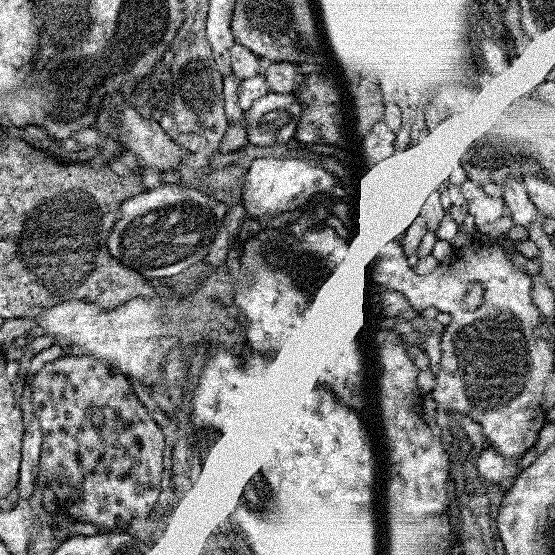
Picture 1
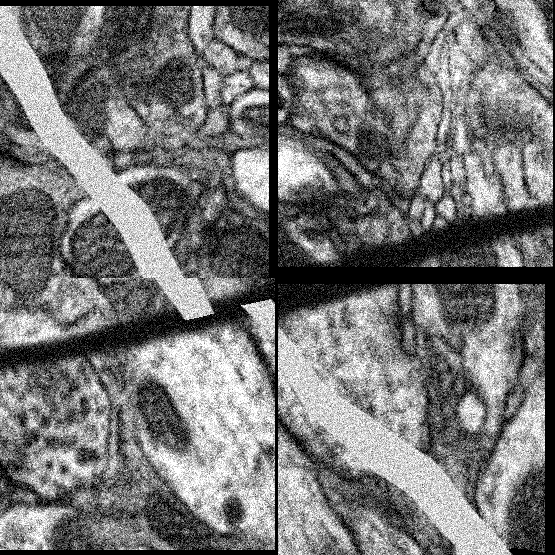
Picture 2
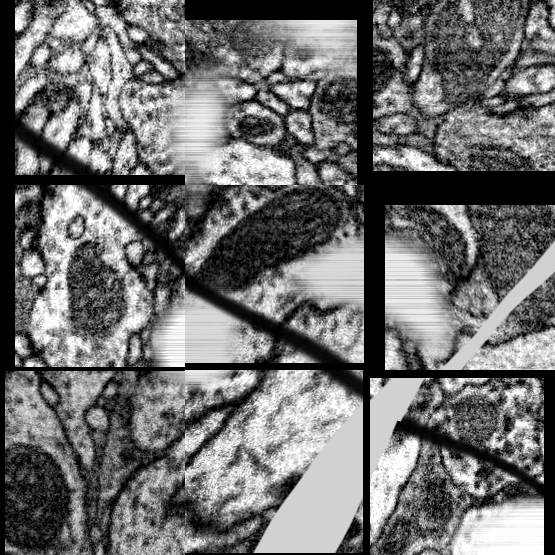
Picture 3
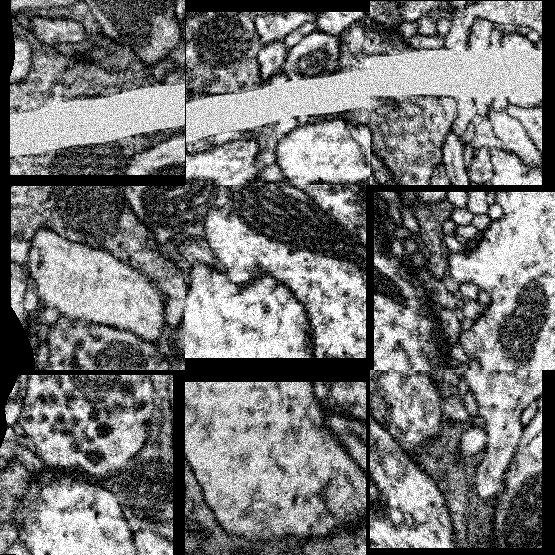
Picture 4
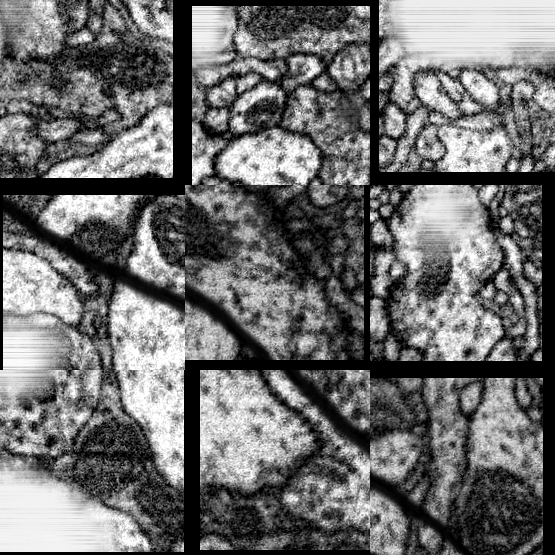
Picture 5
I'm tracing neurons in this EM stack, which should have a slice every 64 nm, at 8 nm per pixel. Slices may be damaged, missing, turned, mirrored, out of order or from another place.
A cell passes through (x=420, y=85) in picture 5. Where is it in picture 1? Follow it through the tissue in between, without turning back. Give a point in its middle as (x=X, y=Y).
(x=522, y=208)

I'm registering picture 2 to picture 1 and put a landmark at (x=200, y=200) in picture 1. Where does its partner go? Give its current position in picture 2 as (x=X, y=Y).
(x=172, y=177)

